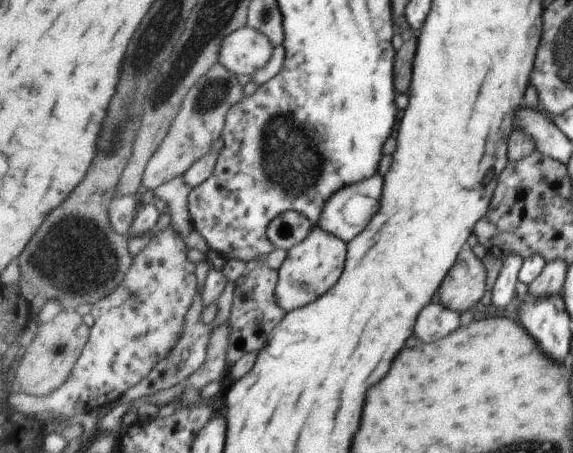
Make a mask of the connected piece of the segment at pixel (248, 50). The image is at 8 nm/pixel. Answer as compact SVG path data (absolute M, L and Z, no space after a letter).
M250 26L242 27L228 35L220 47L219 62L236 75L254 75L256 69L268 65L275 46L264 33Z

